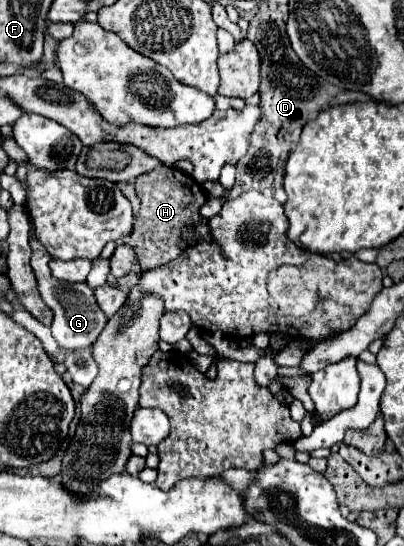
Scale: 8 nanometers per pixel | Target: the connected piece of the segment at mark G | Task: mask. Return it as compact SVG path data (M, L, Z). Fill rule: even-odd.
M31 235L31 249L33 249L33 257L31 257L31 267L37 275L37 281L39 281L39 293L43 297L43 301L51 307L53 311L53 325L51 325L51 331L53 331L53 337L57 339L57 343L63 347L63 349L91 349L91 345L95 343L97 335L103 331L107 319L105 319L105 313L101 311L101 307L97 307L97 301L95 301L95 295L93 295L93 289L83 281L83 283L67 283L67 281L59 281L55 277L51 277L51 271L49 271L49 253L45 251L45 247L35 239L35 235Z

